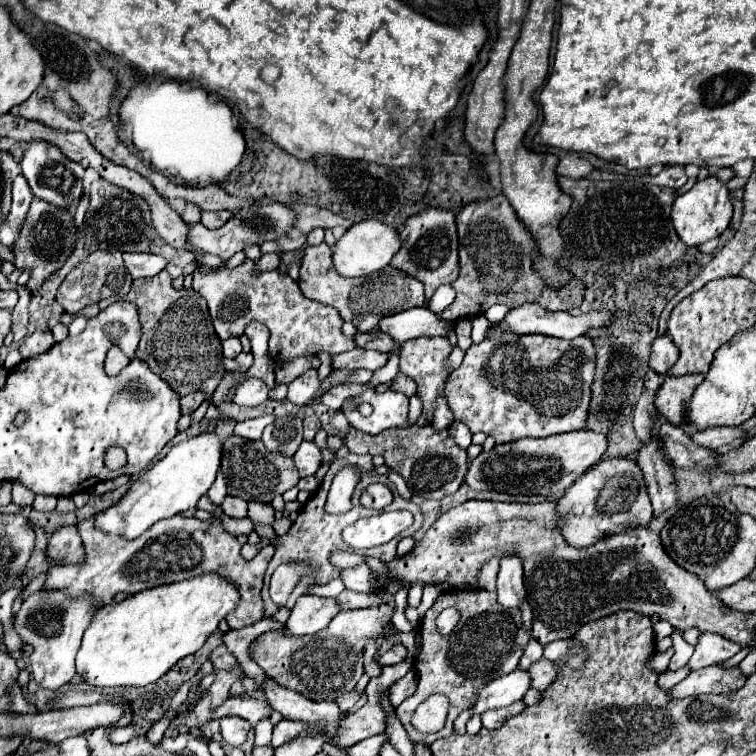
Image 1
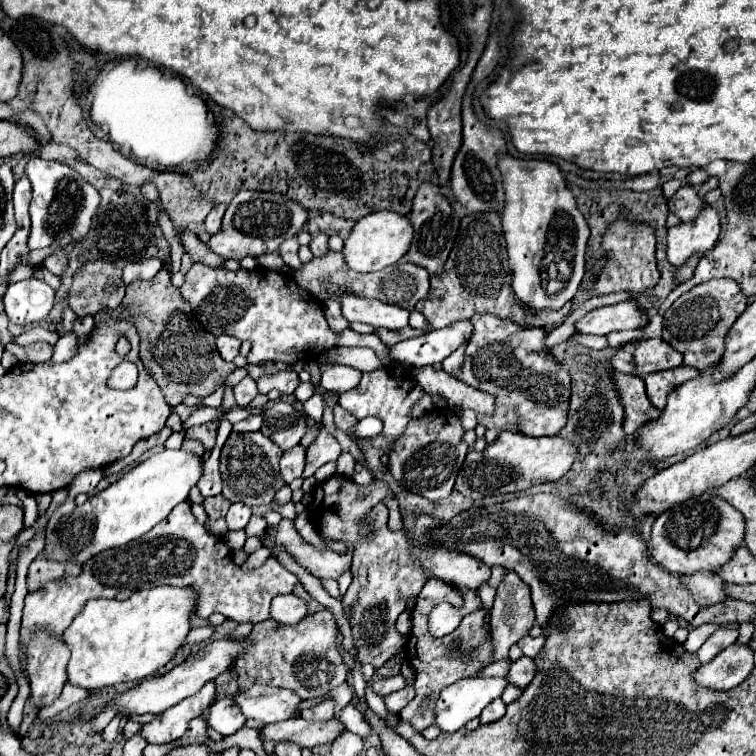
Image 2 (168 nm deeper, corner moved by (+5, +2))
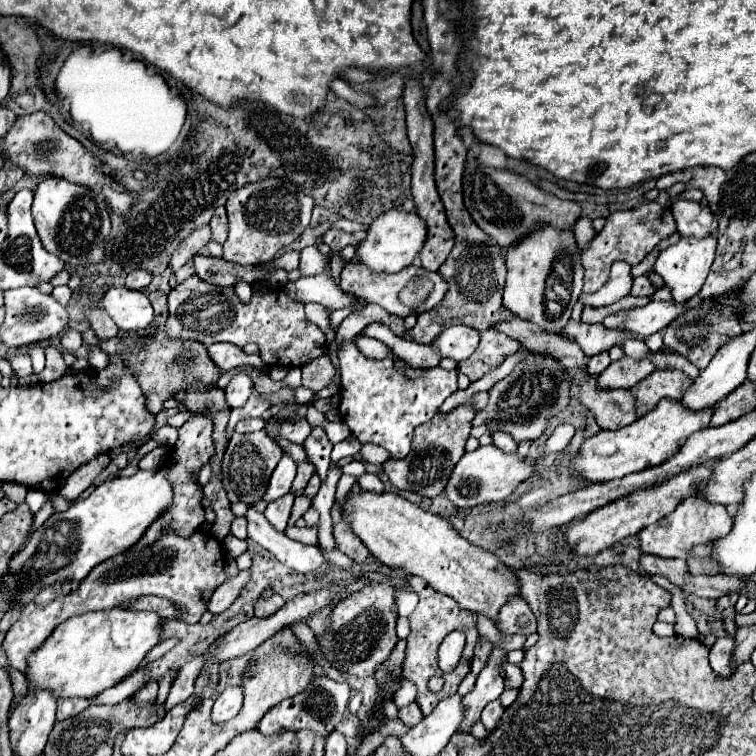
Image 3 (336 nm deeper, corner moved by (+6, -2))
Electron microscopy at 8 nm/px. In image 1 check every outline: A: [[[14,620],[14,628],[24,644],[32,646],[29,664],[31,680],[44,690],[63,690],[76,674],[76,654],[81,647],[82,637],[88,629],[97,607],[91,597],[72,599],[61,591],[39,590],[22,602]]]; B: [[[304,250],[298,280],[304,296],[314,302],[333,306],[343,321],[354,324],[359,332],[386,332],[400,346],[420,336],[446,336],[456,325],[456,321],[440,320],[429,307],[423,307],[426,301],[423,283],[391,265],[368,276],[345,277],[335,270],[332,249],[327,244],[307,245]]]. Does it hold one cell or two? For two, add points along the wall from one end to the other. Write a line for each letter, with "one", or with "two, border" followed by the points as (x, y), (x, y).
A: one
B: two, border (422, 306), (414, 306), (386, 315), (377, 323), (378, 329)

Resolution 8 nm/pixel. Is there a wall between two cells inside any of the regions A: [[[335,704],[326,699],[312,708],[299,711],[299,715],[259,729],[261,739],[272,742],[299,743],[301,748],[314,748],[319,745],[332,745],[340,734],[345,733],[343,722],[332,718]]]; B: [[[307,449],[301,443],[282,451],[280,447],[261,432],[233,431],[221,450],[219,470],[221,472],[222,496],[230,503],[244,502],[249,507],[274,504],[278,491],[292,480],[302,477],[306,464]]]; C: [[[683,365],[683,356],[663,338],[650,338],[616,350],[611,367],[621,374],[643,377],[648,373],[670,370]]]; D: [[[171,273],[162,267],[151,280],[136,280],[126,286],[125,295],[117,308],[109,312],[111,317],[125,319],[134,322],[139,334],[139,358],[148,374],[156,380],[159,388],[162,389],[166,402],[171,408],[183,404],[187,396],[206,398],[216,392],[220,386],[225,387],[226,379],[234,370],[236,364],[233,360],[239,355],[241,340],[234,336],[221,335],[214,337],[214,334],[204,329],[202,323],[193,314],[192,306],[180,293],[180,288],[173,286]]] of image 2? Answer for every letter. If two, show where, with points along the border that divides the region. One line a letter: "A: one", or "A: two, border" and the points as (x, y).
A: two, border (299, 715), (306, 720), (327, 720), (331, 718)
B: two, border (283, 451), (279, 458), (278, 466), (279, 473), (285, 484)
C: two, border (633, 345), (632, 359), (636, 374)
D: two, border (216, 337), (215, 347), (217, 352), (226, 361), (232, 362)

